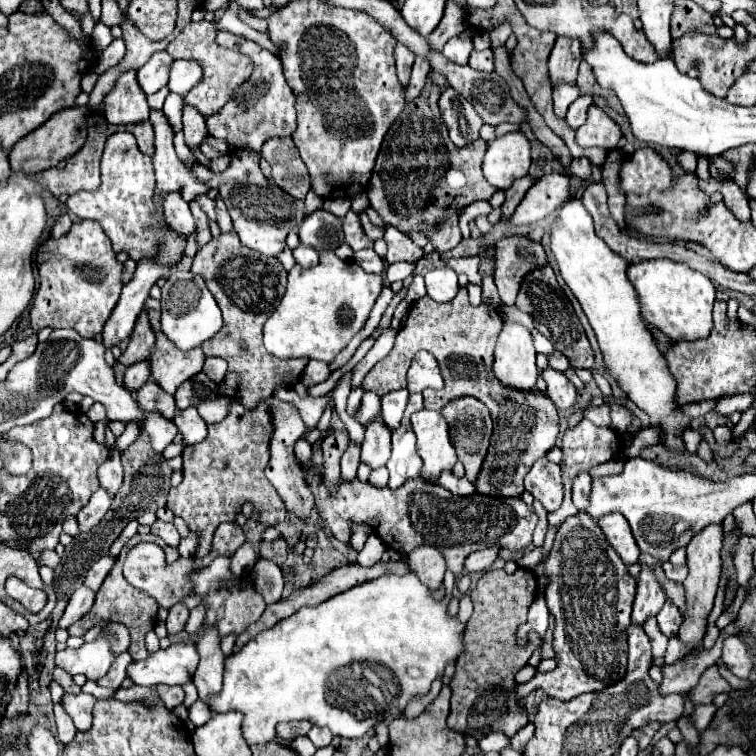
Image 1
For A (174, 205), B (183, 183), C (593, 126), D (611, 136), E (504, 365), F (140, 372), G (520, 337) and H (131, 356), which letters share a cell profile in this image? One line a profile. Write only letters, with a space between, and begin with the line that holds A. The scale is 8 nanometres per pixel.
A
B
C D
E G
F
H

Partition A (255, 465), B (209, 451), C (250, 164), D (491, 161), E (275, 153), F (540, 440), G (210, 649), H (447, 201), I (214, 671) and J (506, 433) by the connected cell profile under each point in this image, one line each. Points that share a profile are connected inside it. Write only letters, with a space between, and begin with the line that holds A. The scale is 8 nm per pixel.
A B
C
D
E
F J
G I
H

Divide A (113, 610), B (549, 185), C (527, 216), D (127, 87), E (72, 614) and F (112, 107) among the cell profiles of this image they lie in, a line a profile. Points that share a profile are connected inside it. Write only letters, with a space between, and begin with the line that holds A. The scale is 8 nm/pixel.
A
B C
D F
E

